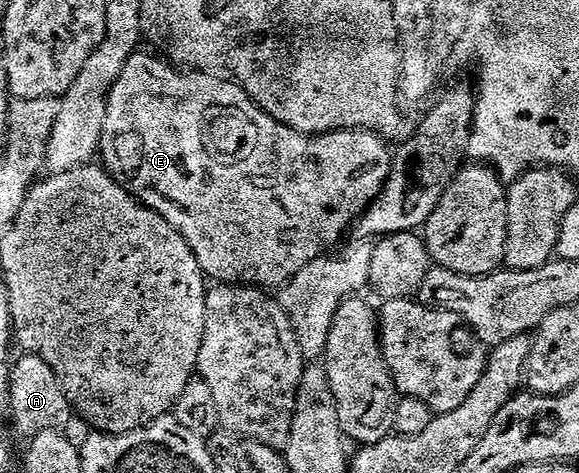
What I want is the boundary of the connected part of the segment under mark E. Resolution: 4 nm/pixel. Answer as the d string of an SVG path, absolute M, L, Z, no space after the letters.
M136 52L127 61L117 84L111 90L107 122L103 125L101 162L107 173L120 183L135 182L133 190L136 195L160 194L160 198L153 202L154 209L191 245L197 264L212 283L256 288L286 286L293 276L297 276L297 272L305 268L305 264L316 261L322 255L319 254L322 250L337 245L342 240L343 233L365 214L372 201L382 194L387 177L391 174L393 154L390 149L387 151L388 143L373 131L333 130L330 134L302 134L285 124L275 122L273 116L265 113L238 82L226 80L211 72L188 72L186 69L176 68L162 57L154 58L151 54L143 53Z

